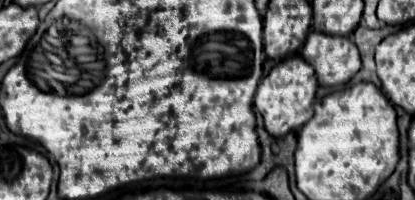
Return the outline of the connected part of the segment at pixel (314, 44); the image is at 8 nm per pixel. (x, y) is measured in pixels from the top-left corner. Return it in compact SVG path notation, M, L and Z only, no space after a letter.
M311 31L301 55L313 65L320 86L343 86L361 69L359 51L349 37L329 37Z

